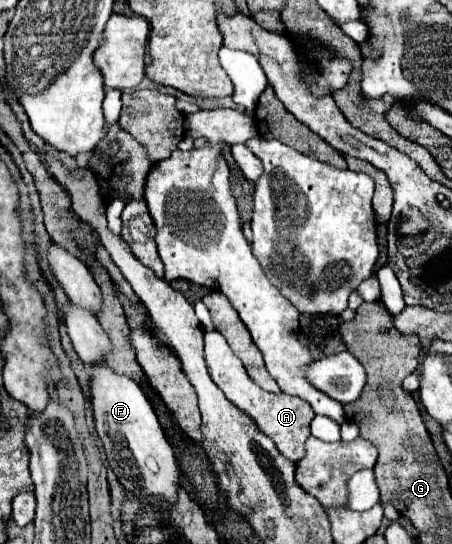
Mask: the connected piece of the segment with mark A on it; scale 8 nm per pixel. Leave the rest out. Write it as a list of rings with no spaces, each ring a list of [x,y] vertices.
[[[205,332],[205,360],[207,360],[213,382],[225,392],[225,396],[237,408],[241,408],[249,416],[253,416],[253,420],[257,422],[261,432],[265,432],[269,438],[273,438],[273,442],[277,444],[277,448],[279,448],[279,452],[283,456],[287,456],[293,462],[299,462],[303,458],[303,454],[305,454],[303,444],[309,438],[309,424],[315,418],[309,402],[305,402],[305,400],[301,400],[297,396],[289,396],[285,392],[273,394],[273,392],[265,392],[263,388],[259,388],[247,376],[241,360],[233,354],[227,340],[219,332]]]

